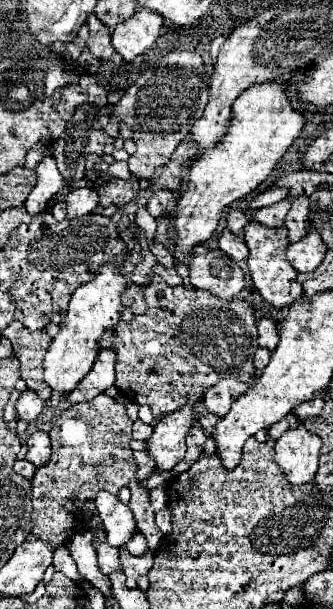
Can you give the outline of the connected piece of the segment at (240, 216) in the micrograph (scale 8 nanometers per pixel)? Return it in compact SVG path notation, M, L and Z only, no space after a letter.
M230 210L226 216L226 222L228 222L228 230L232 234L240 234L240 230L248 224L248 216L240 210Z

